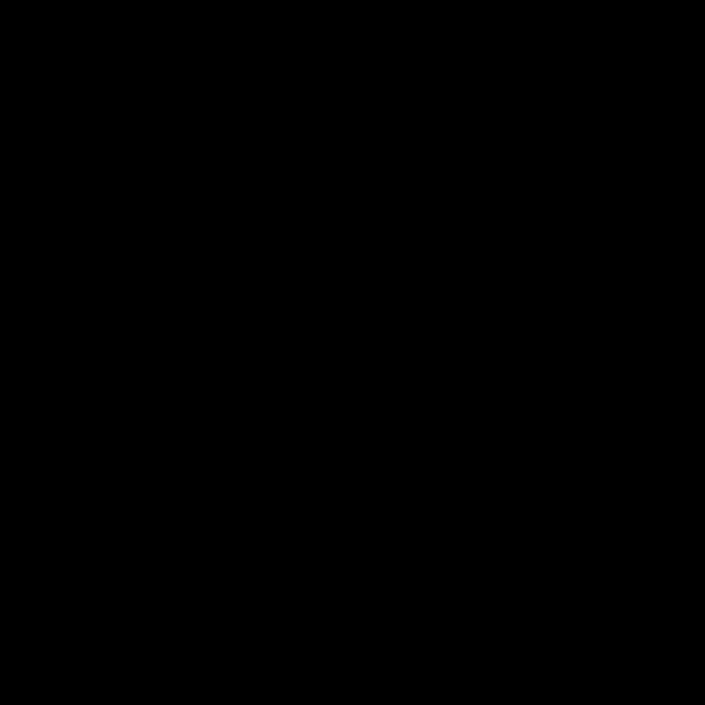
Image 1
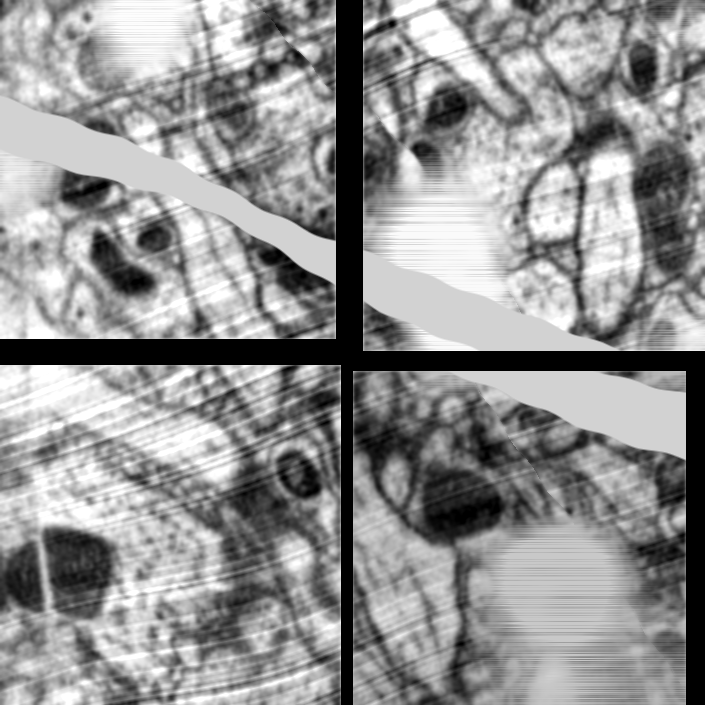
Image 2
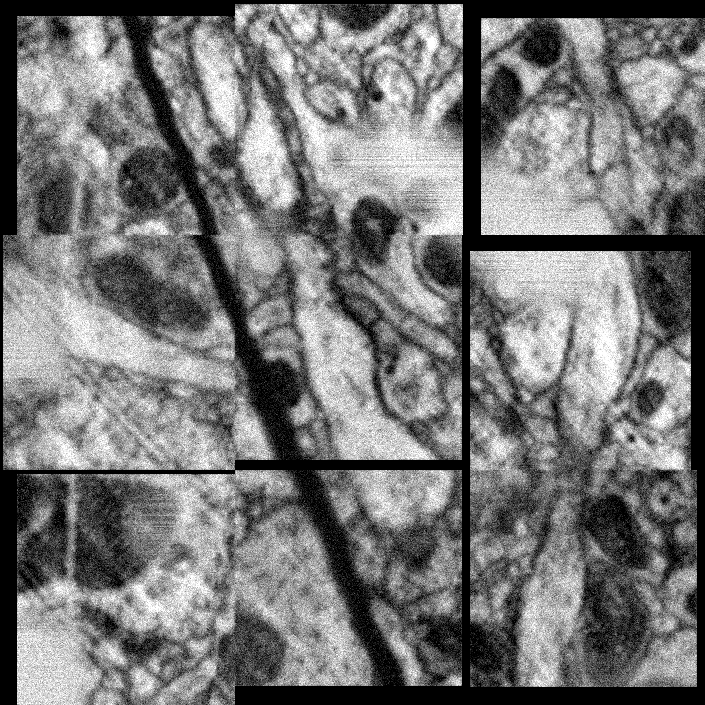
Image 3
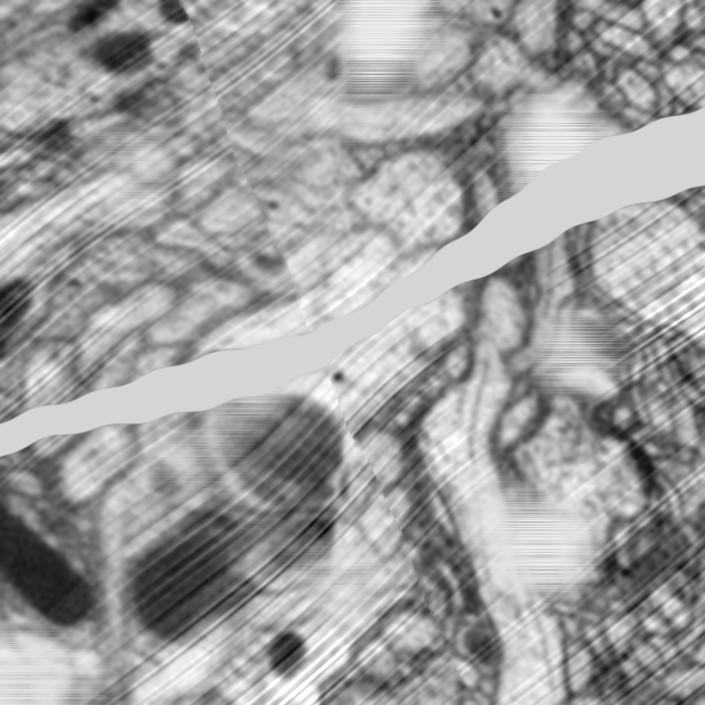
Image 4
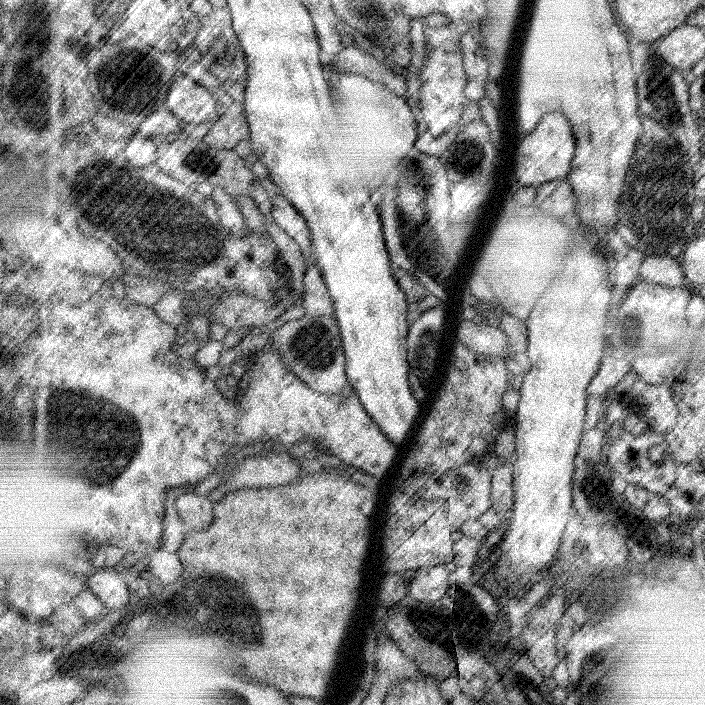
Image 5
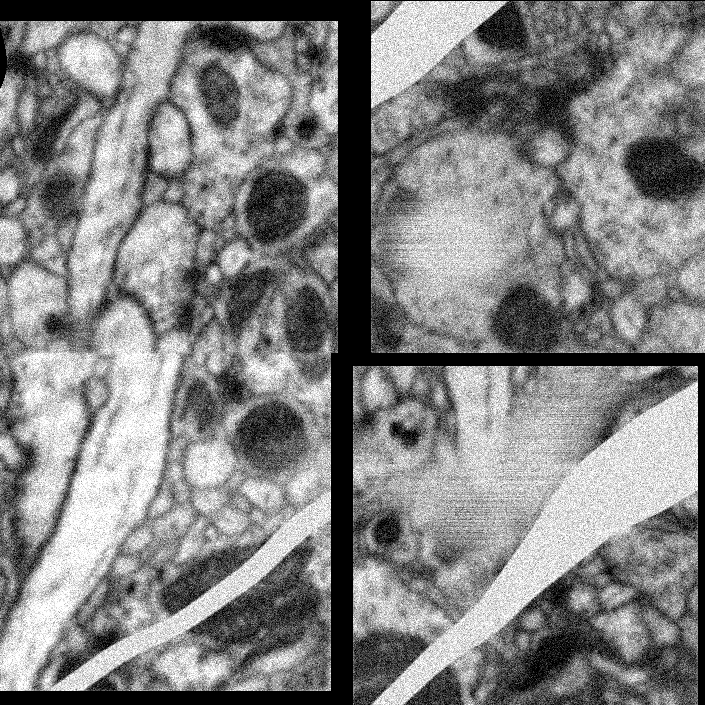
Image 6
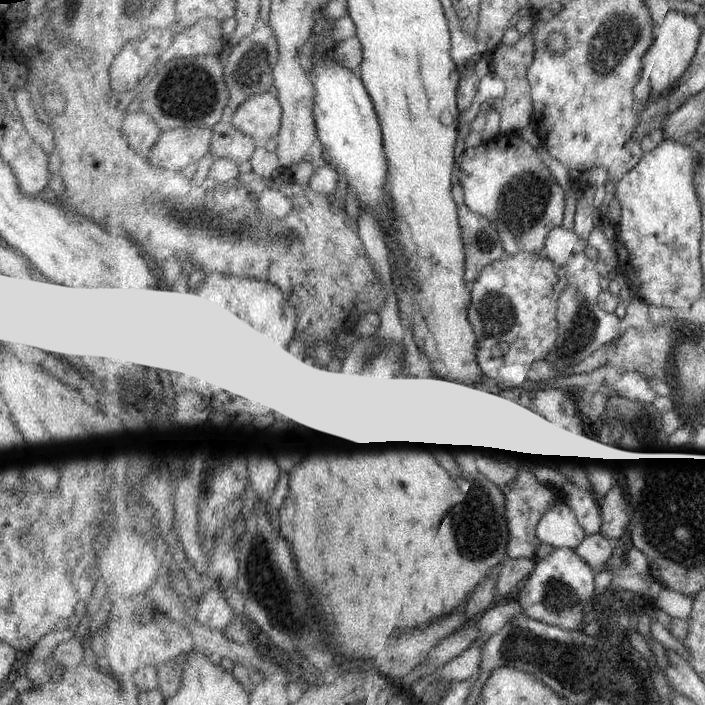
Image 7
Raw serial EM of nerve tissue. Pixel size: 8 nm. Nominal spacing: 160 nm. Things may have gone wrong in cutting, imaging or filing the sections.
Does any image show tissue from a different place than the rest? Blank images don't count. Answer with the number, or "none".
4

